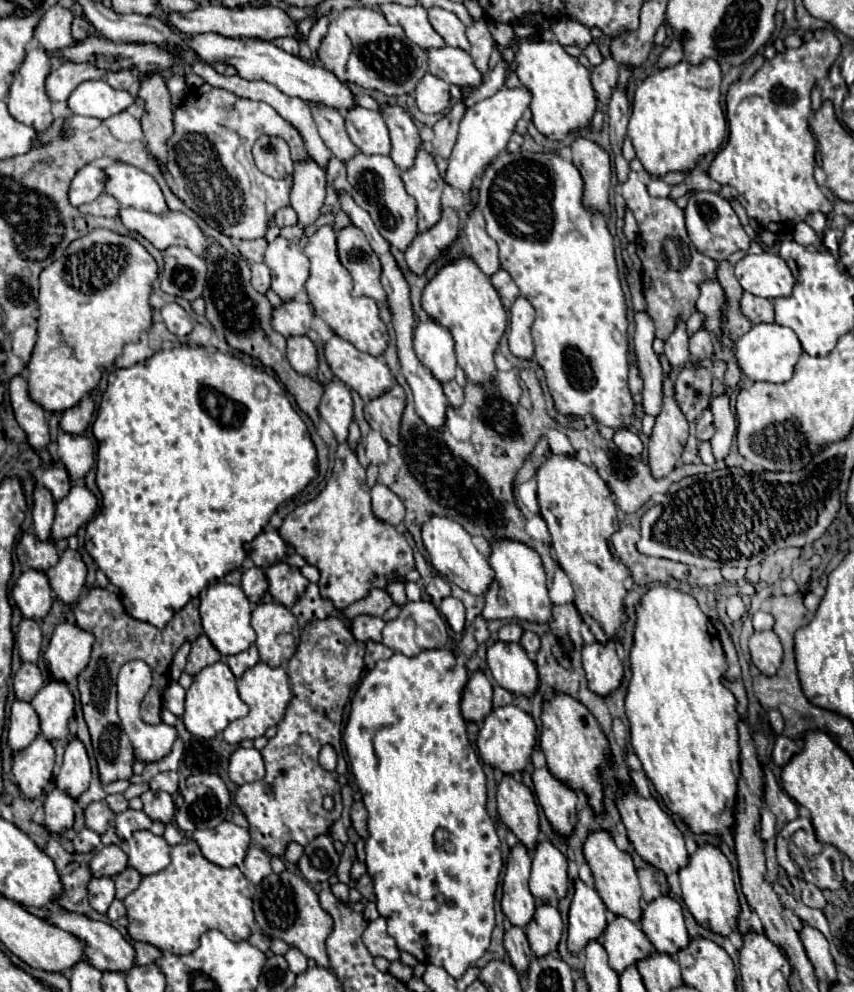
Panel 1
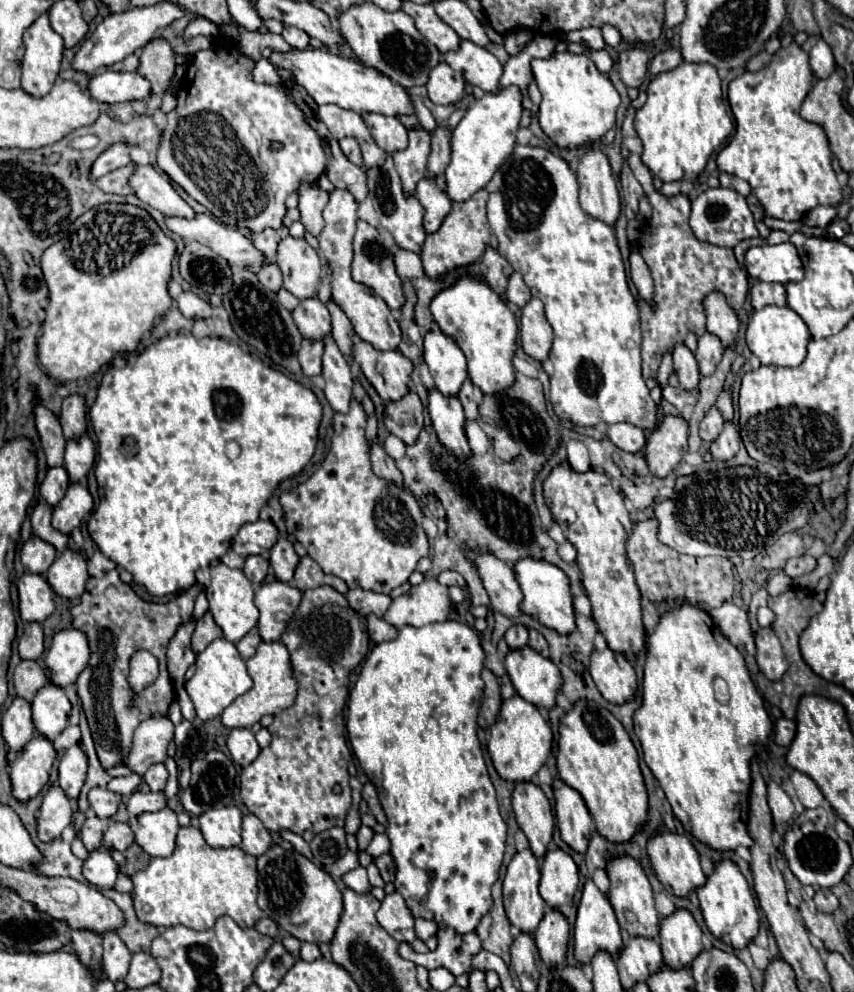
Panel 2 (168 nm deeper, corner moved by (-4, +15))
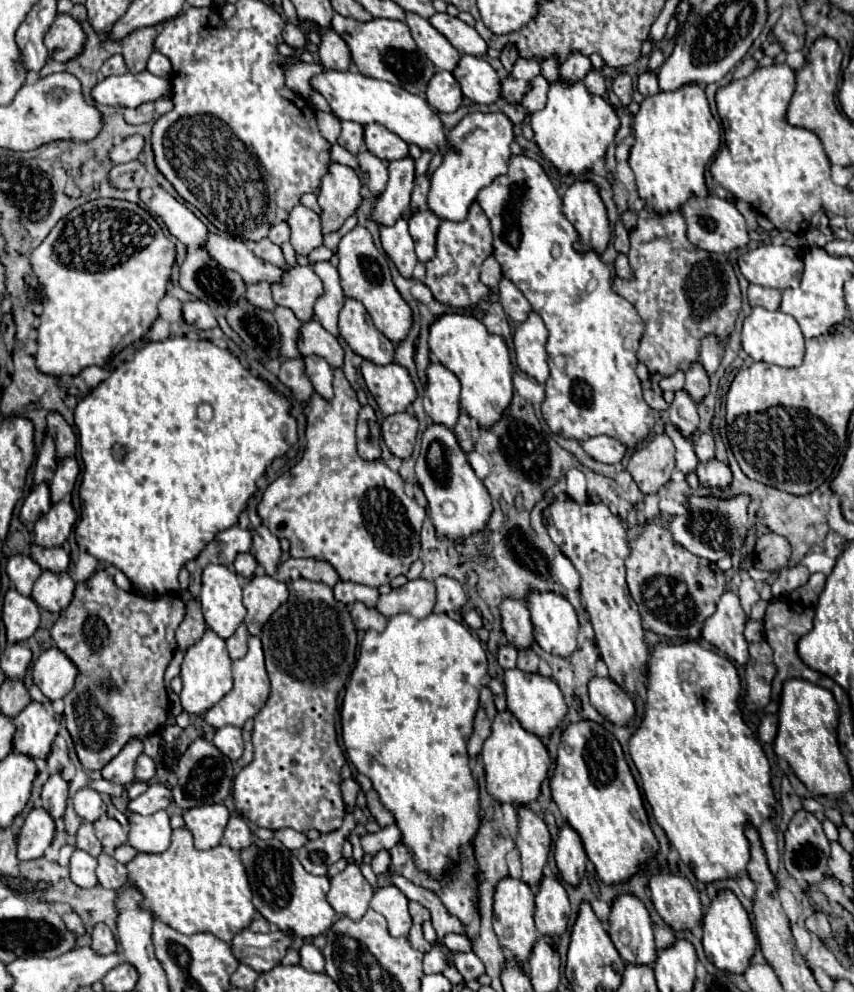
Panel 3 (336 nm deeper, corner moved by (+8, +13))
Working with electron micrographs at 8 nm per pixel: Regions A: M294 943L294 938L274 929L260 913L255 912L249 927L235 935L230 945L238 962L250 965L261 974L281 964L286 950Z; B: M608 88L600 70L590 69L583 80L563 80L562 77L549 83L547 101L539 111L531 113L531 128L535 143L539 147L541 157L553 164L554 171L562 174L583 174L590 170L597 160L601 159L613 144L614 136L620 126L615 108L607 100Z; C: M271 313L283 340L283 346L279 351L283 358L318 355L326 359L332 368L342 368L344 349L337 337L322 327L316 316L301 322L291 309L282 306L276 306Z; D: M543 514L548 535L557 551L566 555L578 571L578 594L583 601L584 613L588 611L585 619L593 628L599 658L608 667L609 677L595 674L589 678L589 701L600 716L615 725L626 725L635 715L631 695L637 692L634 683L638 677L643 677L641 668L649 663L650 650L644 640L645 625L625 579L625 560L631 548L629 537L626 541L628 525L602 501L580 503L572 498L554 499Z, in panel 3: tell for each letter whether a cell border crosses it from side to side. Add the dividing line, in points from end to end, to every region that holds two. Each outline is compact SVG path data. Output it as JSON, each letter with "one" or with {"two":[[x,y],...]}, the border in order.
{"A":{"two":[[272,927],[268,932],[254,932],[246,928]]},"B":{"two":[[583,80],[589,90],[606,97]]},"C":{"two":[[301,322],[296,339],[297,349],[301,354]]},"D":{"two":[[609,676],[620,685],[631,694]]}}

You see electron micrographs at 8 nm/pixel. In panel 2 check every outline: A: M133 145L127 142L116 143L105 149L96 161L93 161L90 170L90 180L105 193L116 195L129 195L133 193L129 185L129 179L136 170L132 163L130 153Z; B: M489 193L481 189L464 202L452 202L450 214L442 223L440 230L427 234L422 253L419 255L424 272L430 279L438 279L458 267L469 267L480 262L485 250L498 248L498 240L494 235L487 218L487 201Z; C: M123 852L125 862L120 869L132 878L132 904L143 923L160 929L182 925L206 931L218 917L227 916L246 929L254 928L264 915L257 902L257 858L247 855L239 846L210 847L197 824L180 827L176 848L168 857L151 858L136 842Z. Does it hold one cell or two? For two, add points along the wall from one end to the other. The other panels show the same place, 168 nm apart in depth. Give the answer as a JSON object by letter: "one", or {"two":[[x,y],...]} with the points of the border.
{"A":{"two":[[131,163],[115,168],[95,181]]},"B":"one","C":{"two":[[151,858],[144,868],[130,875]]}}

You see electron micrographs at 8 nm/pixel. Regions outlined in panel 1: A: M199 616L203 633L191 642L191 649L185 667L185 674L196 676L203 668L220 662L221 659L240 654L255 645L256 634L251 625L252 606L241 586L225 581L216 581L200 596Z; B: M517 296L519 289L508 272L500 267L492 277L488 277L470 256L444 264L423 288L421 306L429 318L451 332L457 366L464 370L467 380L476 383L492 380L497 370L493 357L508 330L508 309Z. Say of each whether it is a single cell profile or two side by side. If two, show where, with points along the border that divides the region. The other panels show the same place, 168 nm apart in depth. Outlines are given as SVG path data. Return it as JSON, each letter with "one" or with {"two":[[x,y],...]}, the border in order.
{"A":{"two":[[203,632],[212,645],[224,657]]},"B":{"two":[[490,277],[491,285],[507,310]]}}

